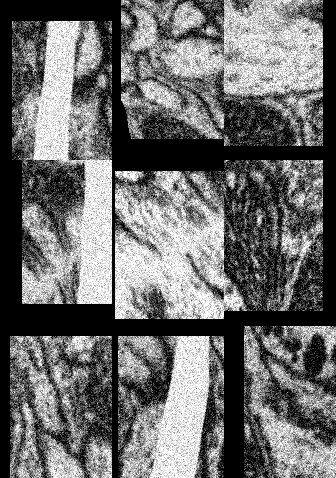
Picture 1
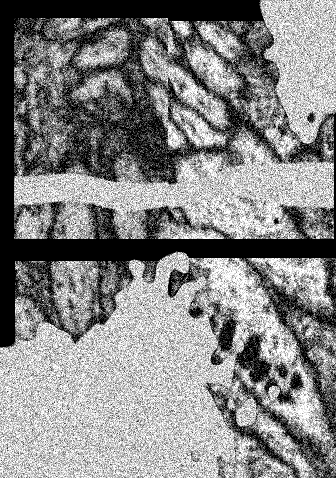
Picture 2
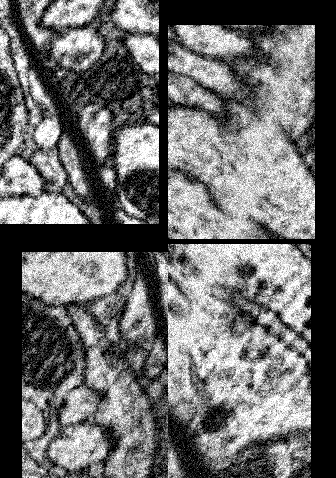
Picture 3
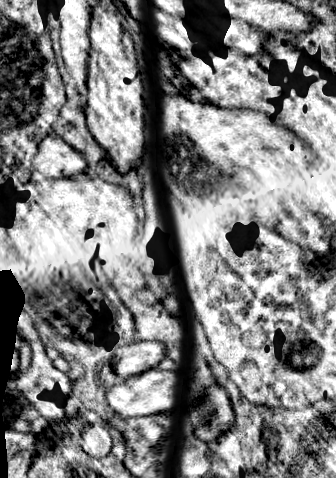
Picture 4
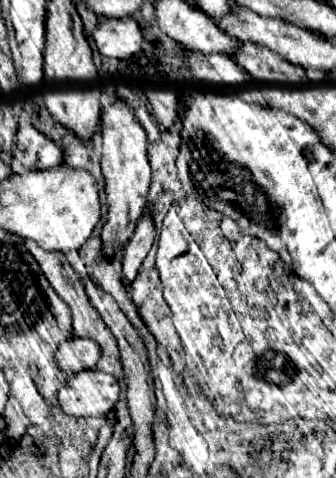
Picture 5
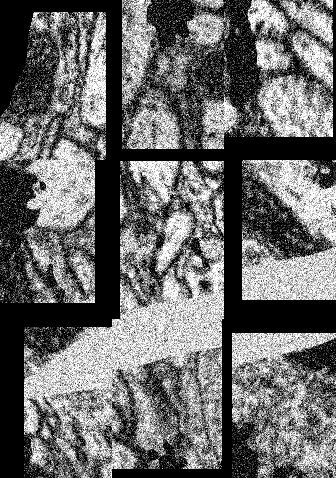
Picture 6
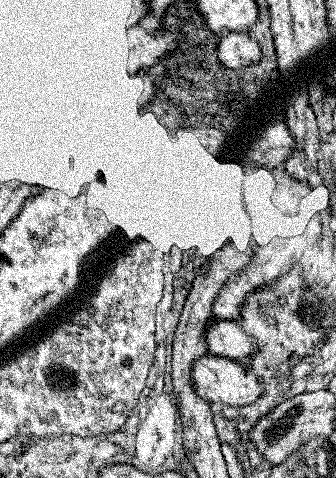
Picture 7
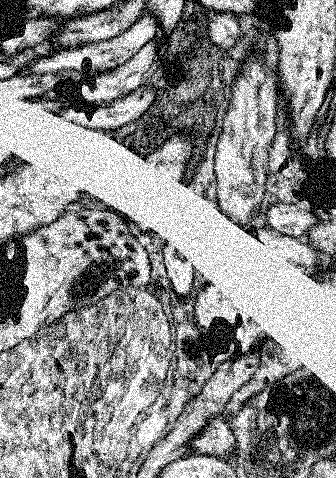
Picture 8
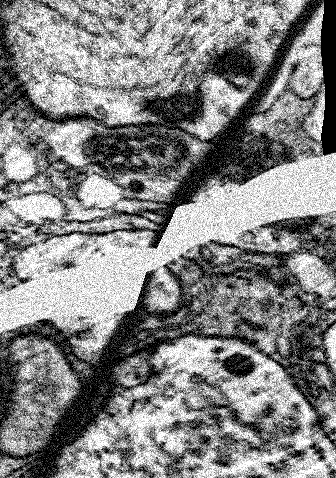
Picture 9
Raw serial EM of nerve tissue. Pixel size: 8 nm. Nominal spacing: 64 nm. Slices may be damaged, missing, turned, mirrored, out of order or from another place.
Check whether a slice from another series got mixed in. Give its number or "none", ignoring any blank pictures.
9

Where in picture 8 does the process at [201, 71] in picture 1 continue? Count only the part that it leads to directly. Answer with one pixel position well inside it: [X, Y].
[198, 477]

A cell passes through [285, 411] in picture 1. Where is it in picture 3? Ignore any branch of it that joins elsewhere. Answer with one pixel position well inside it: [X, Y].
[205, 395]

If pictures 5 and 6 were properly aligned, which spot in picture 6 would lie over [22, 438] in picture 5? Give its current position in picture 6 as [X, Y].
[45, 466]

